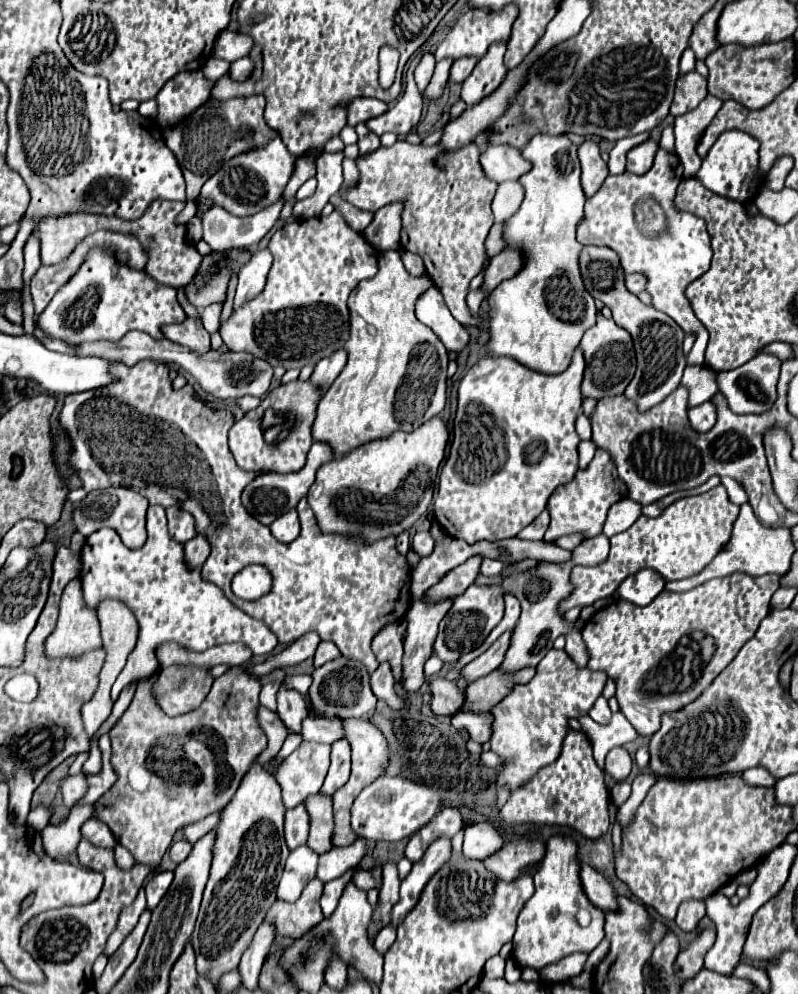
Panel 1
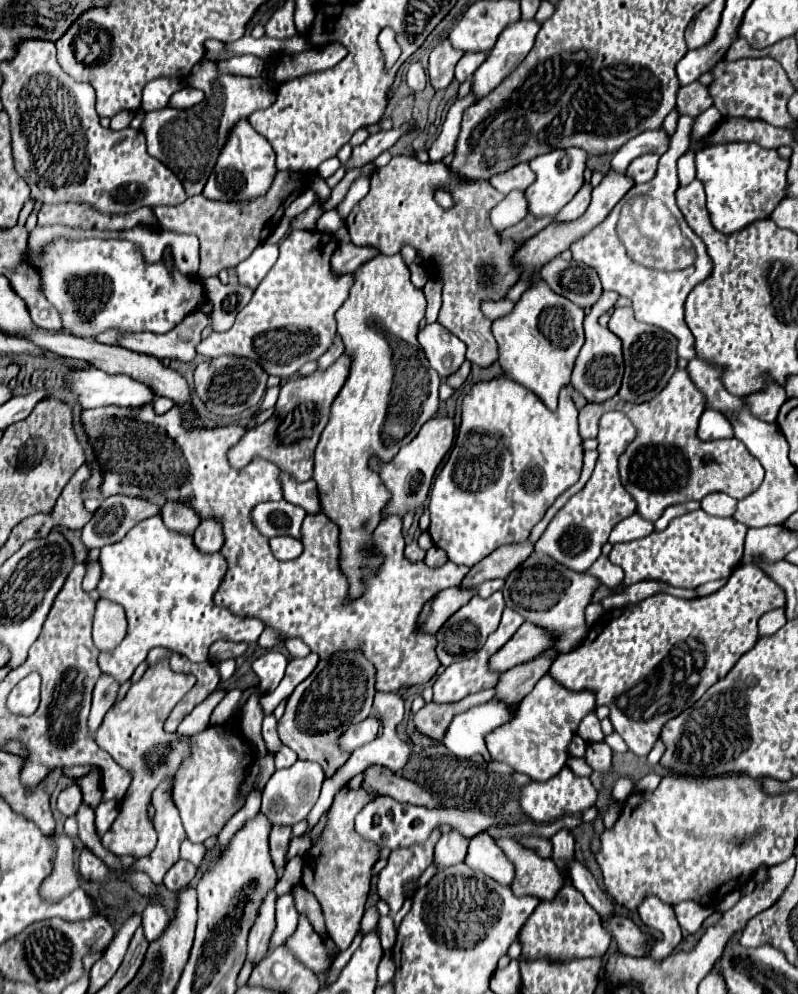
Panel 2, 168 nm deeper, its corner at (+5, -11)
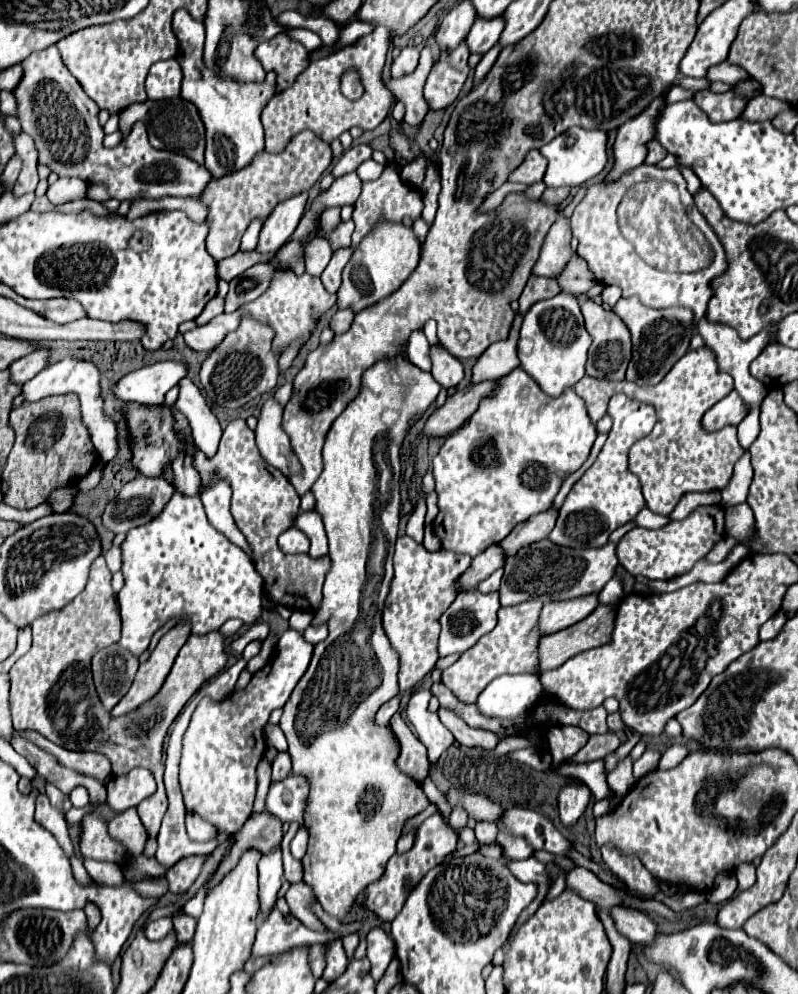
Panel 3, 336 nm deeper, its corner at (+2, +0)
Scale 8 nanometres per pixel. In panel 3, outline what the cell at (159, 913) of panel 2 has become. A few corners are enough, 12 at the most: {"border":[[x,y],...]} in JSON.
{"border":[[171,918],[149,922],[147,940],[161,940],[173,930]]}

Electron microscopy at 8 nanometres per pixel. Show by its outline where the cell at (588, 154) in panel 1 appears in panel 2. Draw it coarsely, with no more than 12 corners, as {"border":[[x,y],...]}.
{"border":[[584,183],[556,221],[574,221],[590,205],[592,185]]}

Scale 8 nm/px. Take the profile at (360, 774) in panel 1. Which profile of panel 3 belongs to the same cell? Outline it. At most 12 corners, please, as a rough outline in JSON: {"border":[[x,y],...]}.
{"border":[[449,790],[451,806],[461,802],[475,820],[499,824],[503,808],[483,794]]}

